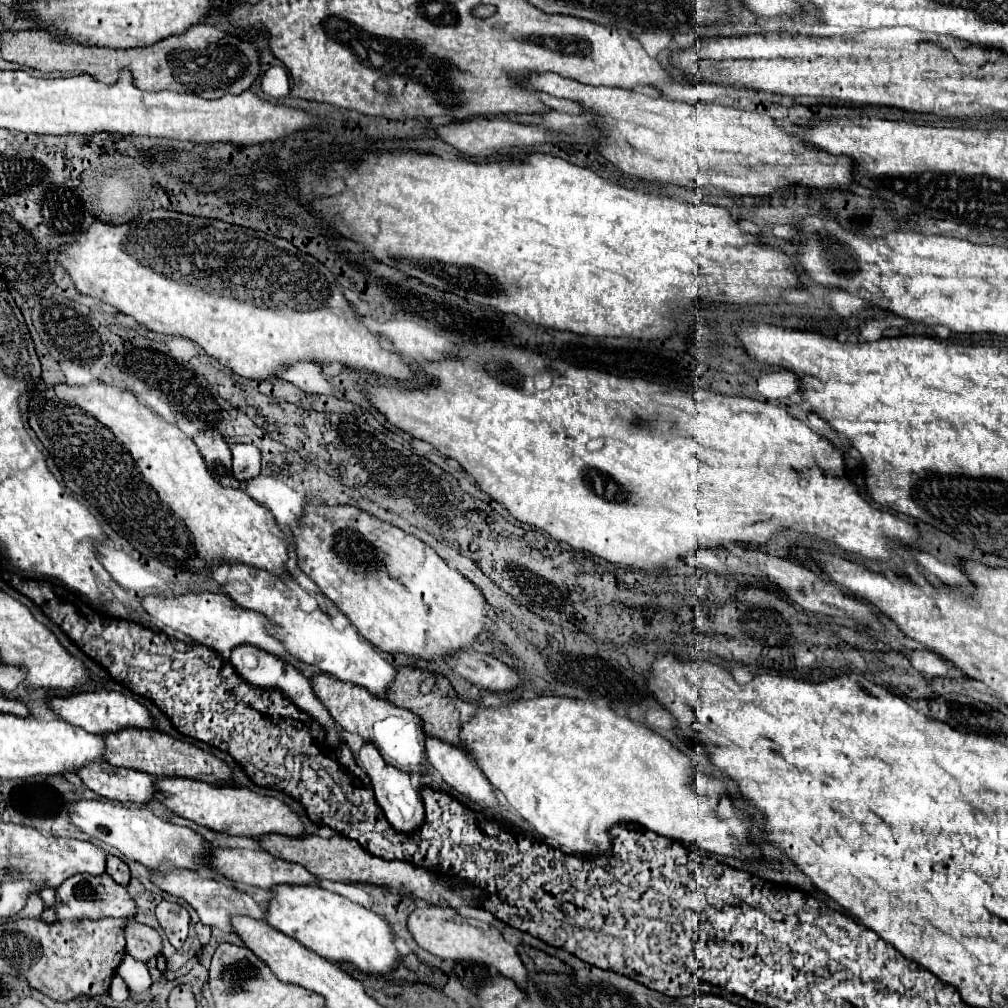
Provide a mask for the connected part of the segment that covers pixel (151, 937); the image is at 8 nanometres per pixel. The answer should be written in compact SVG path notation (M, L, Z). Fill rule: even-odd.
M132 920L126 926L126 952L140 962L148 962L162 952L162 940L154 928Z

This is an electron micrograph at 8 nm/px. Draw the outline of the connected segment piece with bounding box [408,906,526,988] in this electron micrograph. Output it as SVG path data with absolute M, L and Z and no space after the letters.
M424 906L424 908L416 908L408 916L408 930L424 950L428 950L430 954L442 960L482 962L494 972L512 978L520 988L526 988L526 968L516 952L516 946L508 944L502 932L486 922L464 918L450 906Z

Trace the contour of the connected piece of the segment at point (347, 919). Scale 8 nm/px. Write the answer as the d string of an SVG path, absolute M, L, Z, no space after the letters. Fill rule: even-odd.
M282 884L282 886L274 886L272 888L272 898L266 906L266 922L270 926L274 926L276 930L284 932L286 936L298 940L302 946L310 948L312 952L320 954L322 958L330 960L330 962L350 962L354 964L358 970L366 972L366 974L376 974L376 976L384 976L386 972L390 972L394 968L394 964L398 962L398 950L392 942L392 928L374 912L366 910L360 904L324 890L320 886L290 886L290 884Z

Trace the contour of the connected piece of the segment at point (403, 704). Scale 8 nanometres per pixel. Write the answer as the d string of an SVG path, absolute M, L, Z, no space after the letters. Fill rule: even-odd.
M400 666L400 668L396 668L396 678L388 692L390 692L390 694L386 694L388 702L392 702L398 708L406 708L406 710L414 712L422 720L424 732L428 732L430 736L442 738L454 746L462 746L462 742L458 738L460 724L462 724L460 712L454 708L456 692L442 674L426 672L426 670L412 668L412 666Z

